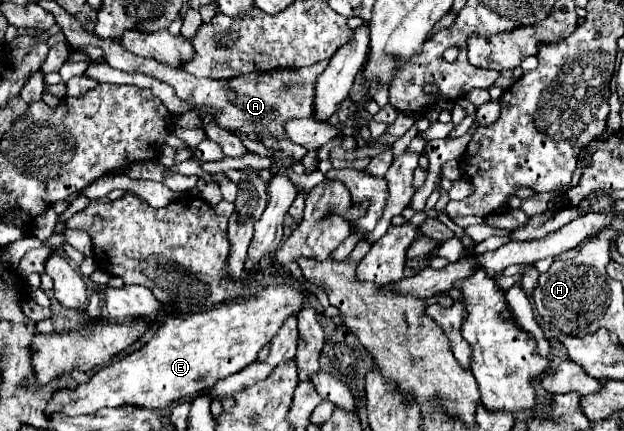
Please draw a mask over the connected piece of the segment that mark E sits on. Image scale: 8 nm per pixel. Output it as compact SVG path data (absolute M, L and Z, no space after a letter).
M264 286L240 300L230 300L218 308L200 314L170 316L160 330L140 350L122 360L102 366L88 384L76 390L60 390L46 406L46 414L66 410L68 414L88 414L102 406L148 406L166 408L174 400L194 398L202 390L210 390L218 380L224 380L258 358L258 352L276 336L288 316L296 316L304 308L306 296L288 286Z

